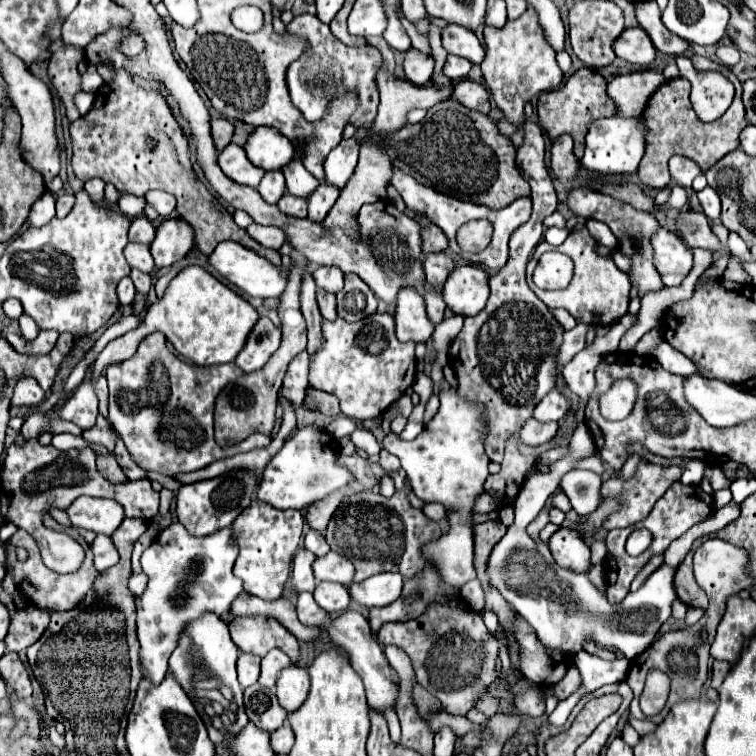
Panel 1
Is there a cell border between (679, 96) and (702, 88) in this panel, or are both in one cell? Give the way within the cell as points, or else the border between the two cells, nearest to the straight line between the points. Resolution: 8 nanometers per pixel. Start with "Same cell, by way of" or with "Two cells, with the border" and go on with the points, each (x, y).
Two cells, with the border (680, 75), (683, 78), (686, 78), (691, 83), (692, 88), (690, 91), (690, 101), (692, 102), (693, 110), (695, 110), (697, 116), (700, 119)

